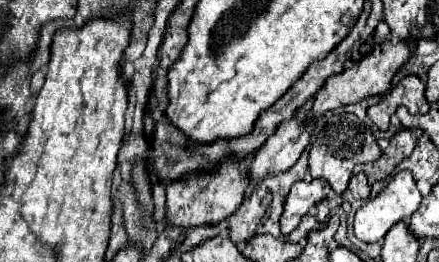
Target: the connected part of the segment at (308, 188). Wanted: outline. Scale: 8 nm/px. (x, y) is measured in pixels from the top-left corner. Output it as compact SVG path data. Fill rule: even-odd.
M312 179L312 181L296 181L294 187L290 189L286 203L284 203L284 213L280 217L280 229L282 235L292 233L300 219L308 213L312 205L316 205L320 199L328 197L330 185L322 179Z

